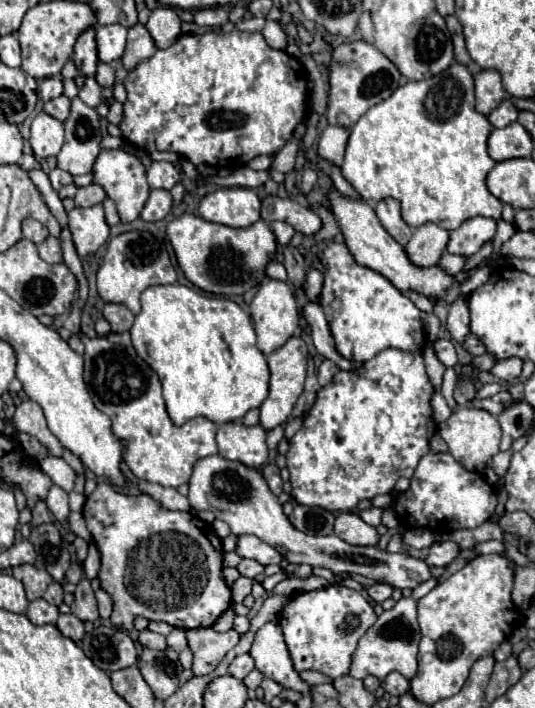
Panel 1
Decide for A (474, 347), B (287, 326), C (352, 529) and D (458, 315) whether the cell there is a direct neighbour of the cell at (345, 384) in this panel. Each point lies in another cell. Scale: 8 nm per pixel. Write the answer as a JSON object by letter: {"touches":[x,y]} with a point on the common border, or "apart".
{"A":"apart","B":"apart","C":{"touches":[346,511]},"D":"apart"}

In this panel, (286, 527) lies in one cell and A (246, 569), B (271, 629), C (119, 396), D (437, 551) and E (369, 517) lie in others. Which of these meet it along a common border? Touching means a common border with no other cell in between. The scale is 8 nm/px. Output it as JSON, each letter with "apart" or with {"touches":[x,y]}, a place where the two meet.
{"A":"apart","B":"apart","C":{"touches":[196,462]},"D":{"touches":[424,561]},"E":"apart"}

